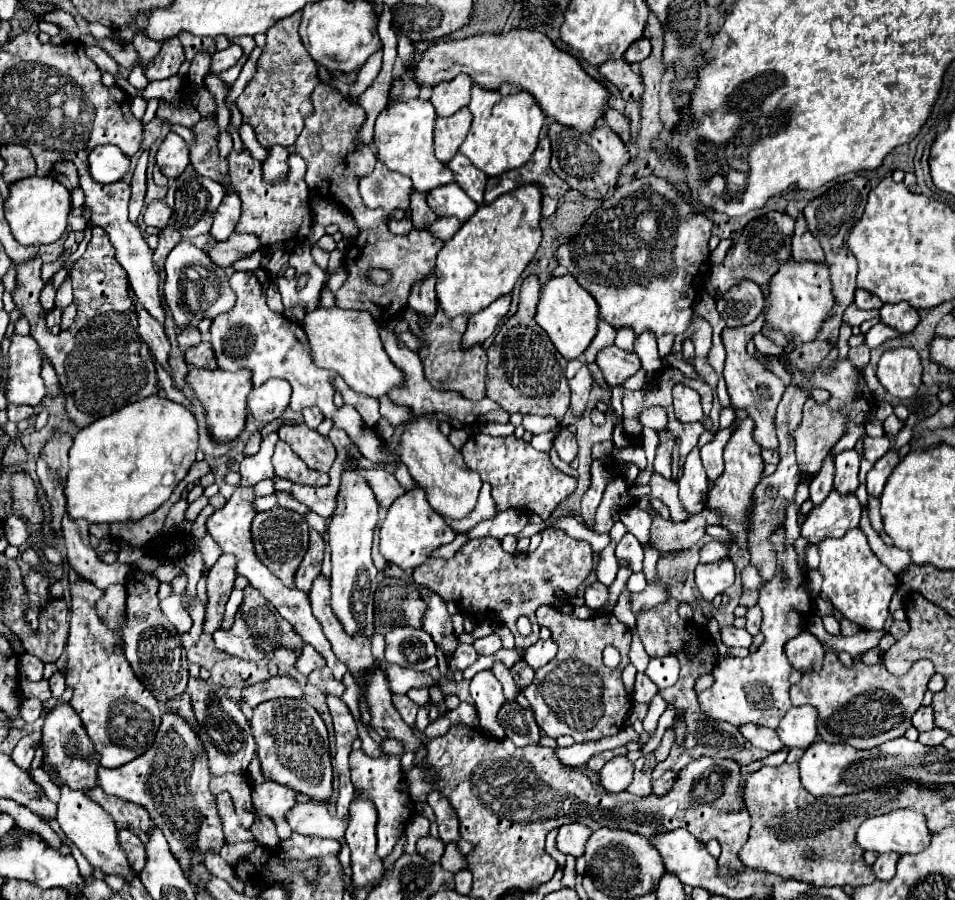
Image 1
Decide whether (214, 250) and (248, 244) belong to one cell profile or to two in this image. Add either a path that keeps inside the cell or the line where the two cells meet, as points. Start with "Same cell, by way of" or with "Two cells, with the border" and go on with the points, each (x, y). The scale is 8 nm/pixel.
Same cell, by way of (231, 245)

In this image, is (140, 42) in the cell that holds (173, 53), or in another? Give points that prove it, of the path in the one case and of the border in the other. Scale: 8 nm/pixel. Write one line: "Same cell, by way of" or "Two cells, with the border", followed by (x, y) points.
Two cells, with the border (145, 70), (148, 70), (149, 64), (153, 61), (153, 58), (156, 58), (156, 55), (161, 51), (162, 43)

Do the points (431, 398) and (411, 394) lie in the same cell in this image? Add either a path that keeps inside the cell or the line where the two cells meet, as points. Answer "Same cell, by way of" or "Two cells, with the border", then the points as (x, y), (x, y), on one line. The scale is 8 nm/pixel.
Same cell, by way of (422, 392)

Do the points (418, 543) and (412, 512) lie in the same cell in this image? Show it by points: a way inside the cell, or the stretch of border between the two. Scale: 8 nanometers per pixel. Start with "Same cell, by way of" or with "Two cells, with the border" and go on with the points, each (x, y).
Same cell, by way of (415, 543)

